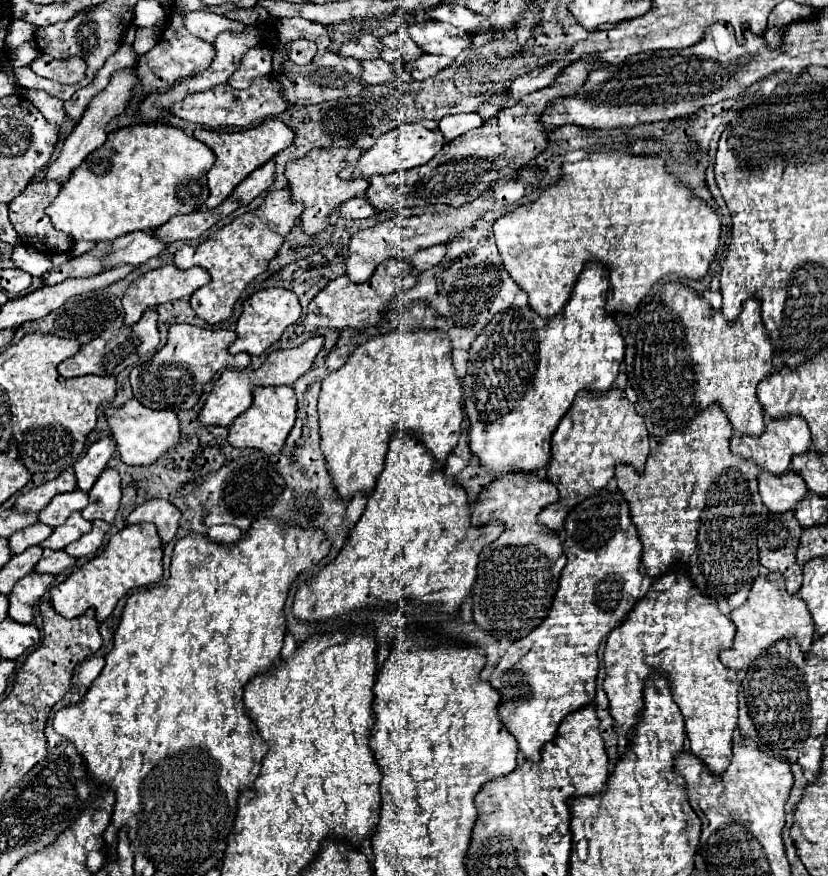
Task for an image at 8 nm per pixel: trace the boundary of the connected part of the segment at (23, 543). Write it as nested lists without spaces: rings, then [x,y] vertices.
[[[31,524],[29,528],[17,530],[13,536],[9,536],[9,548],[11,554],[21,554],[25,552],[29,546],[41,544],[45,540],[45,536],[49,536],[53,532],[53,528],[45,526],[45,524]]]

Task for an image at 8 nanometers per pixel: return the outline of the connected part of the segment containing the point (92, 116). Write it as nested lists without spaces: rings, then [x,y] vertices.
[[[135,66],[133,68],[127,68],[127,70],[121,70],[121,72],[115,72],[107,84],[105,90],[101,90],[87,106],[81,122],[73,128],[73,132],[67,136],[65,144],[63,144],[63,150],[59,154],[59,158],[47,168],[47,178],[49,180],[59,180],[59,182],[65,182],[71,172],[85,160],[85,156],[89,152],[93,152],[97,146],[103,146],[103,142],[107,140],[107,124],[125,112],[129,100],[133,98],[133,90],[135,90],[135,84],[137,84],[137,74],[135,74]]]

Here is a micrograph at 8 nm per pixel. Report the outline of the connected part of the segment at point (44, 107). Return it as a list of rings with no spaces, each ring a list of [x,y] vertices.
[[[27,90],[25,92],[25,98],[37,106],[41,110],[41,114],[49,120],[49,122],[55,122],[55,124],[63,124],[65,122],[65,112],[63,112],[63,102],[41,92],[41,90]]]

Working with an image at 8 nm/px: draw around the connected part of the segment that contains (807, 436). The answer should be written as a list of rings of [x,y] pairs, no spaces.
[[[789,416],[785,420],[767,420],[761,436],[749,436],[743,432],[731,432],[731,452],[741,458],[753,460],[759,470],[769,470],[773,474],[781,474],[789,468],[793,454],[803,454],[811,448],[811,432],[801,416]]]

